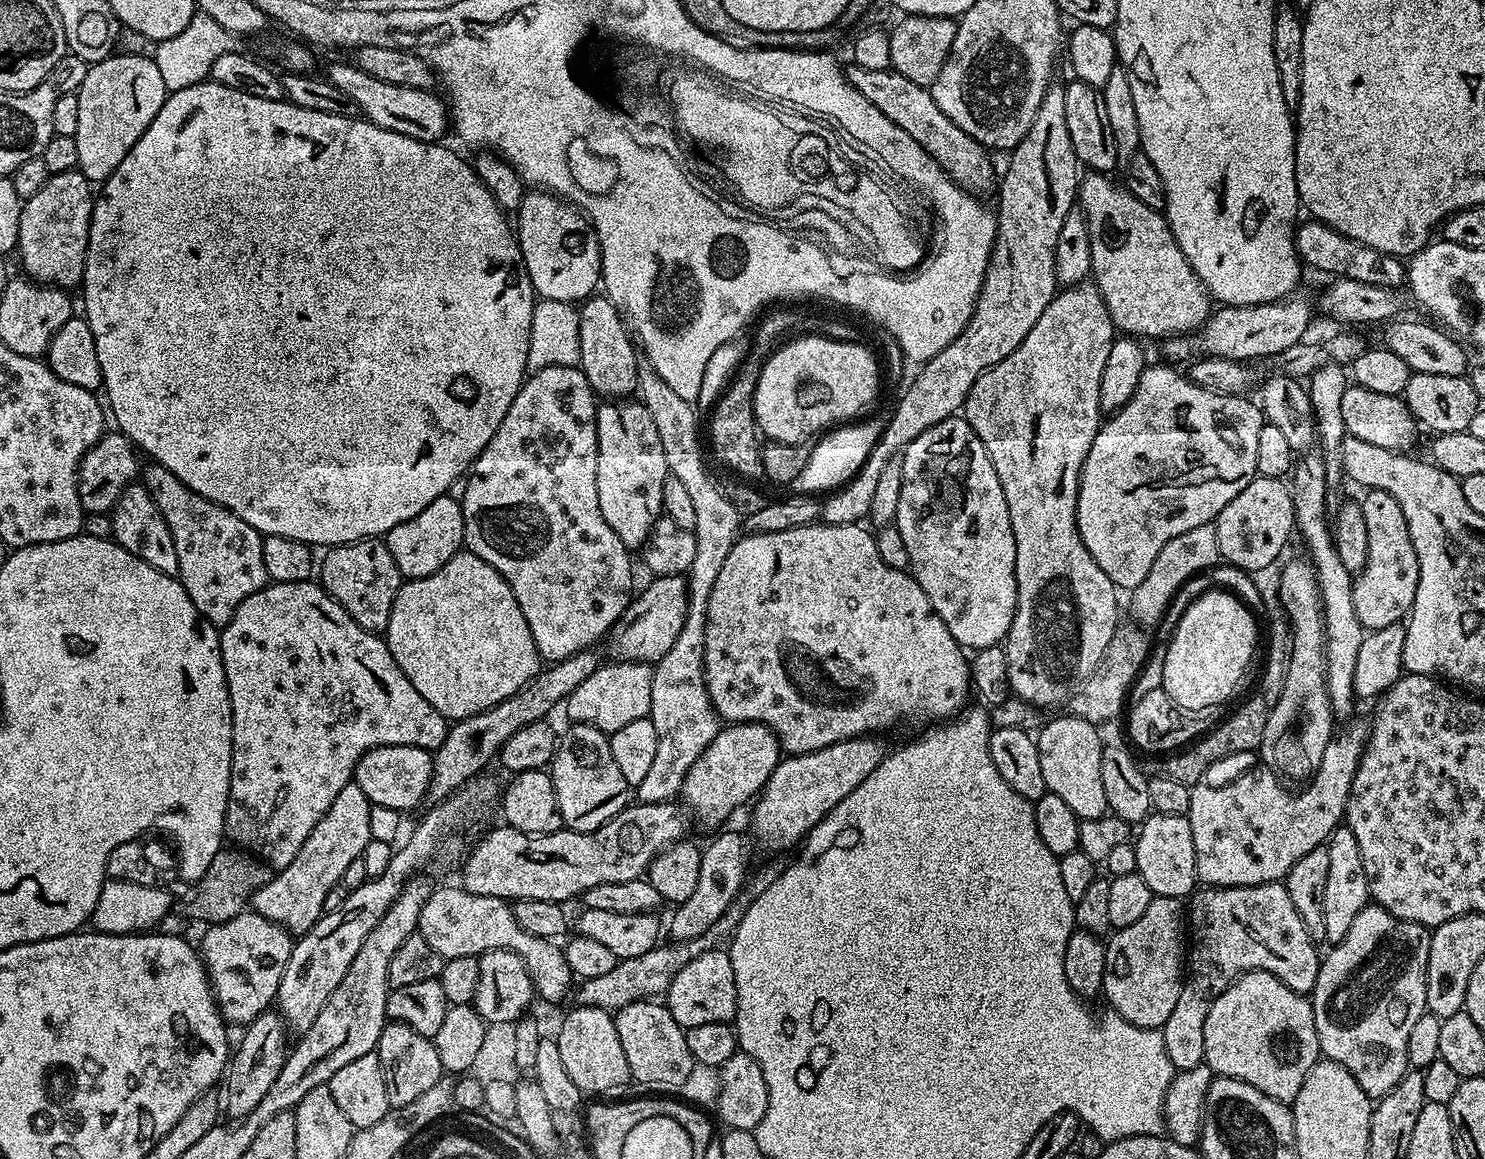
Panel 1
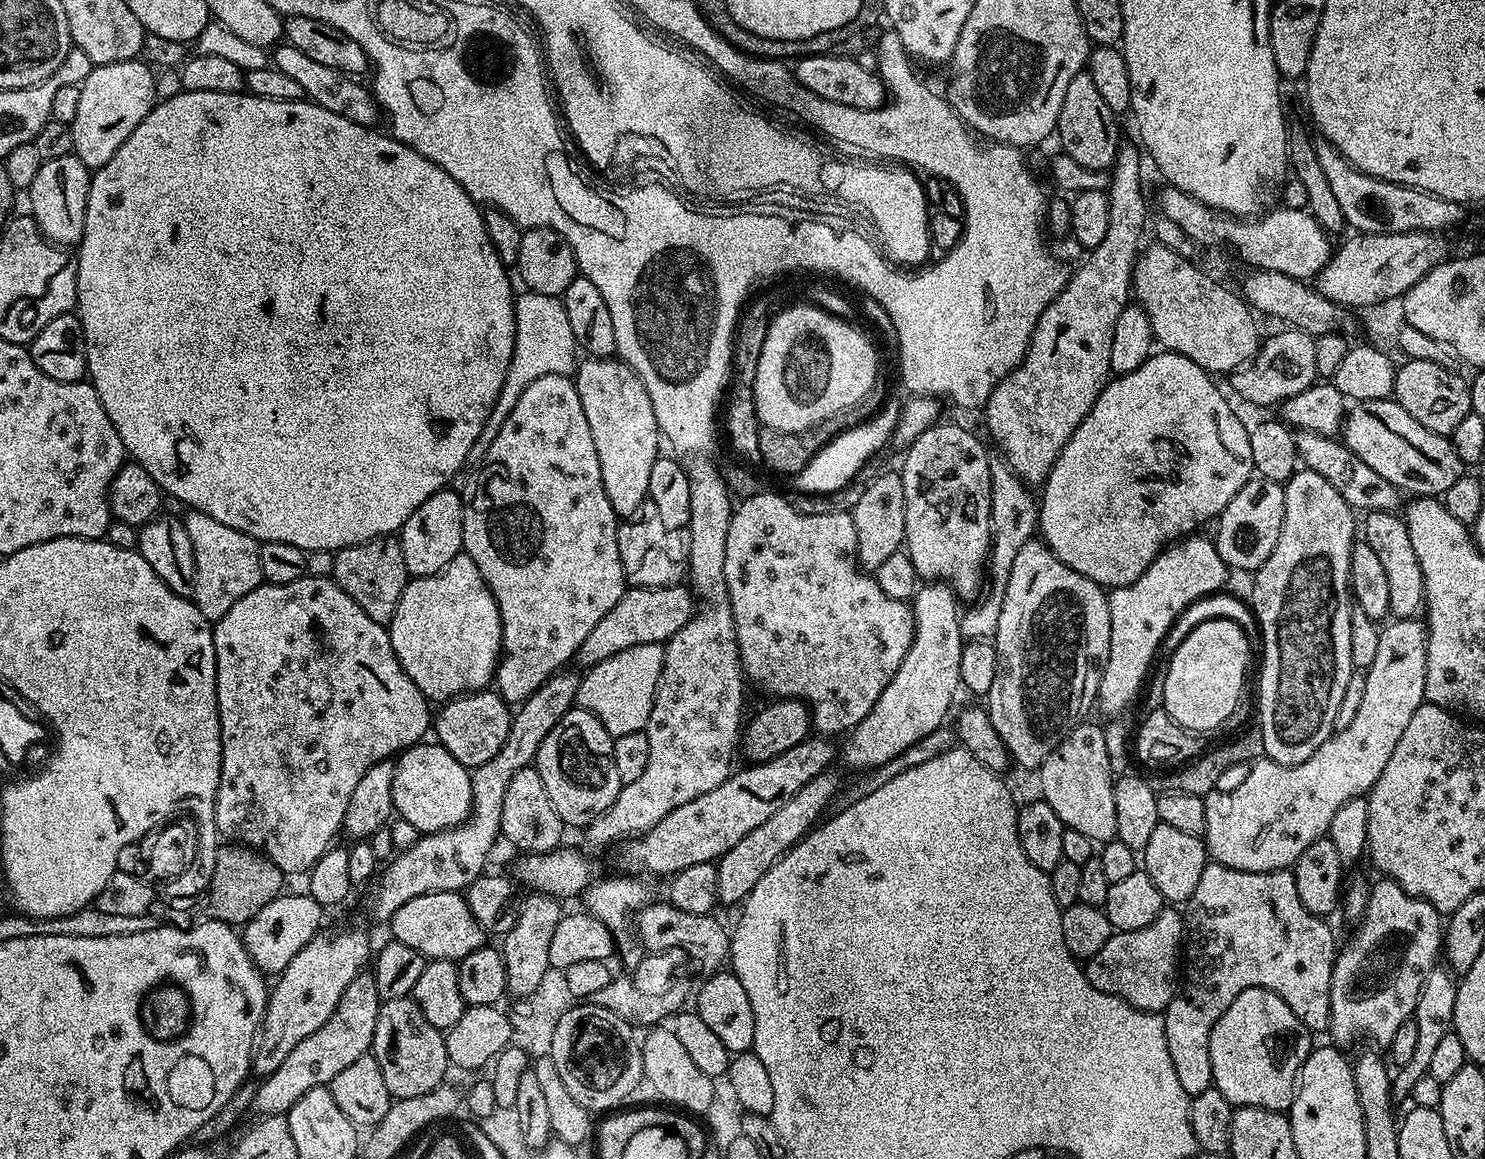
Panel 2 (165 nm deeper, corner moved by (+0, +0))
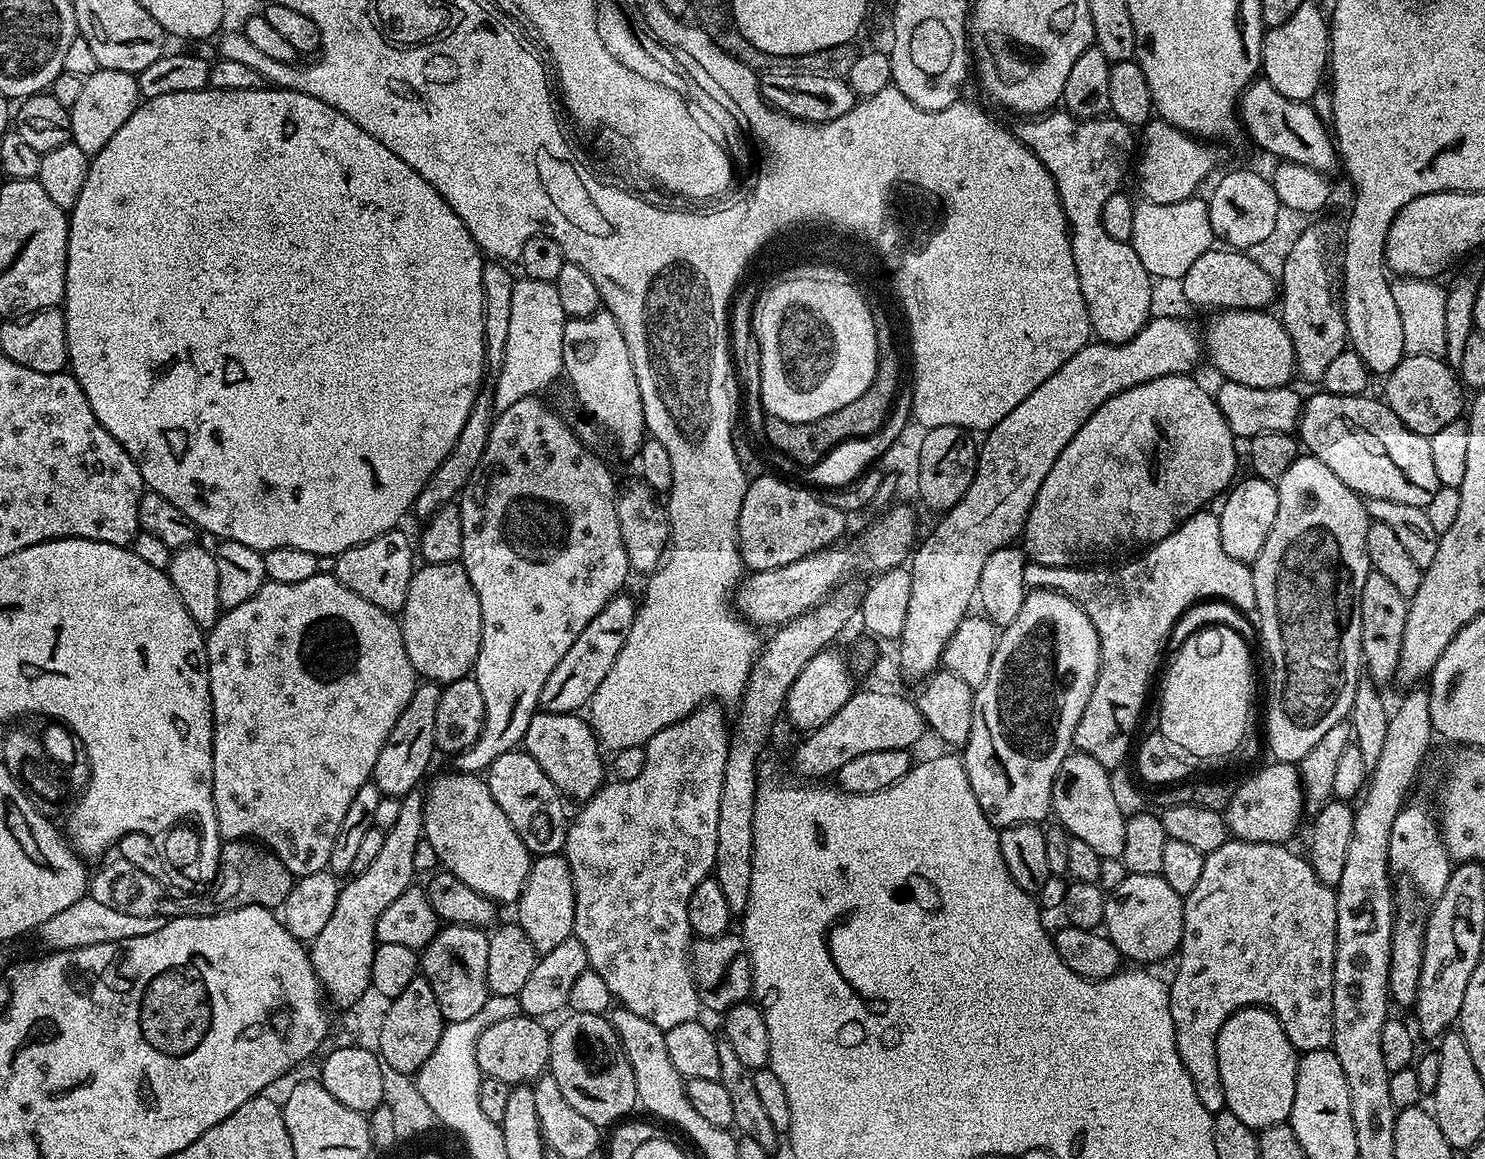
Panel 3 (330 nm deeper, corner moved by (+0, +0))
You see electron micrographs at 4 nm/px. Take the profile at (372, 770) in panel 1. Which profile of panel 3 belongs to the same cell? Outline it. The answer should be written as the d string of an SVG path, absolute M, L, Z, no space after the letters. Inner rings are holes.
M451 771L438 777L423 793L423 839L434 846L443 871L454 874L470 890L478 890L478 894L495 900L497 905L515 905L534 857L518 838L514 826L510 826L510 818L494 802L487 783L471 772Z

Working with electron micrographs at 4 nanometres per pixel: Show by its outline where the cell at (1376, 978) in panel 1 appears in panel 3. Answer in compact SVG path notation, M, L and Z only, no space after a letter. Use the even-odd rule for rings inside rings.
M1405 803L1398 818L1394 818L1394 826L1390 830L1389 873L1396 878L1408 876L1409 882L1416 884L1417 890L1421 892L1419 895L1425 901L1434 902L1442 890L1446 890L1446 882L1450 882L1453 867L1454 861L1440 836L1440 825L1433 809L1431 812L1420 804Z

